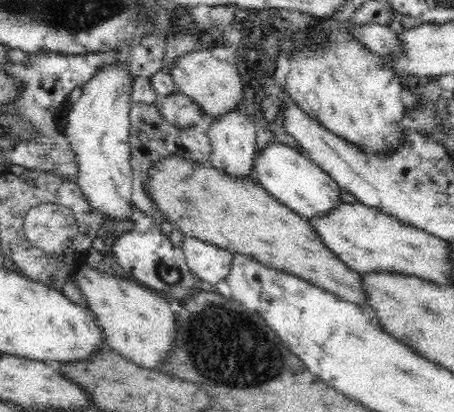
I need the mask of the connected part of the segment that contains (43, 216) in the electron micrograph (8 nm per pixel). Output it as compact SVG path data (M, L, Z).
M43 203L30 209L24 220L26 239L39 250L62 254L78 235L78 224L69 207Z

